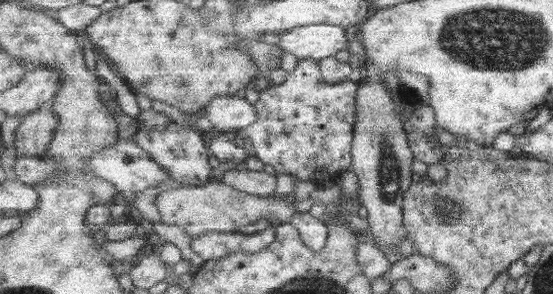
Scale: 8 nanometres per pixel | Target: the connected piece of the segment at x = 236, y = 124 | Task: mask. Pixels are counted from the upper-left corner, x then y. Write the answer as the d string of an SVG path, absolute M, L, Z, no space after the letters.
M219 96L206 110L206 116L215 126L214 131L229 132L247 128L260 120L258 108L246 98Z

